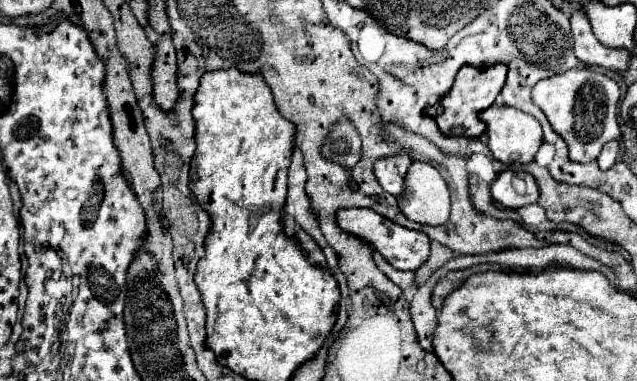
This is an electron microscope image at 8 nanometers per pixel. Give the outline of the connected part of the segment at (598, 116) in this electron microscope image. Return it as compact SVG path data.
M575 67L561 75L539 81L531 91L533 103L545 113L551 127L561 135L569 147L569 159L577 163L595 161L601 147L621 137L617 123L617 103L621 97L619 85L603 73L587 67Z

